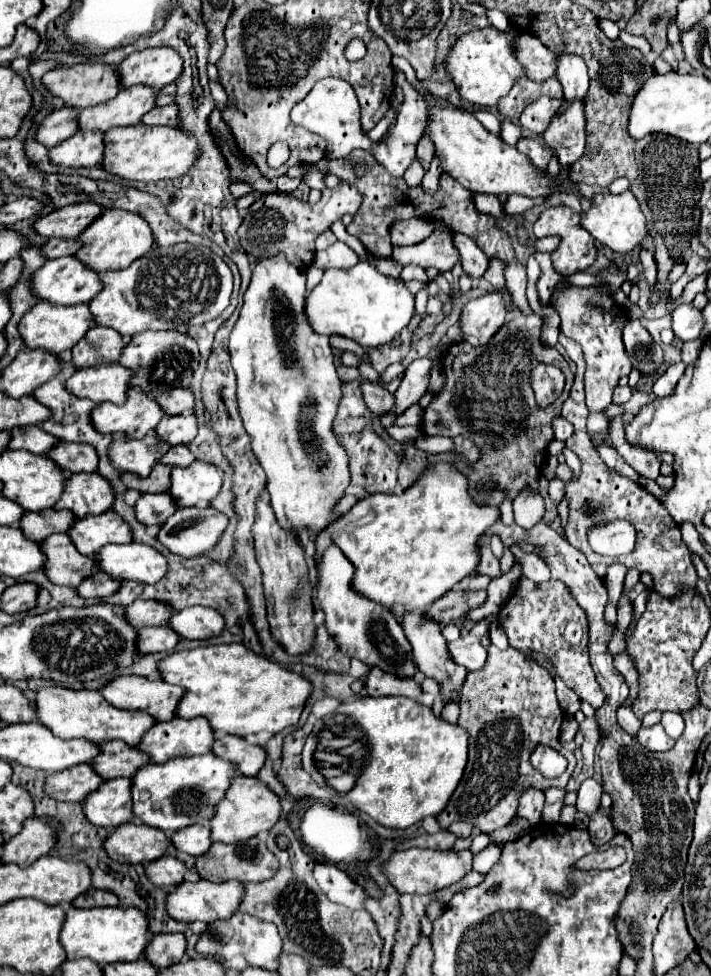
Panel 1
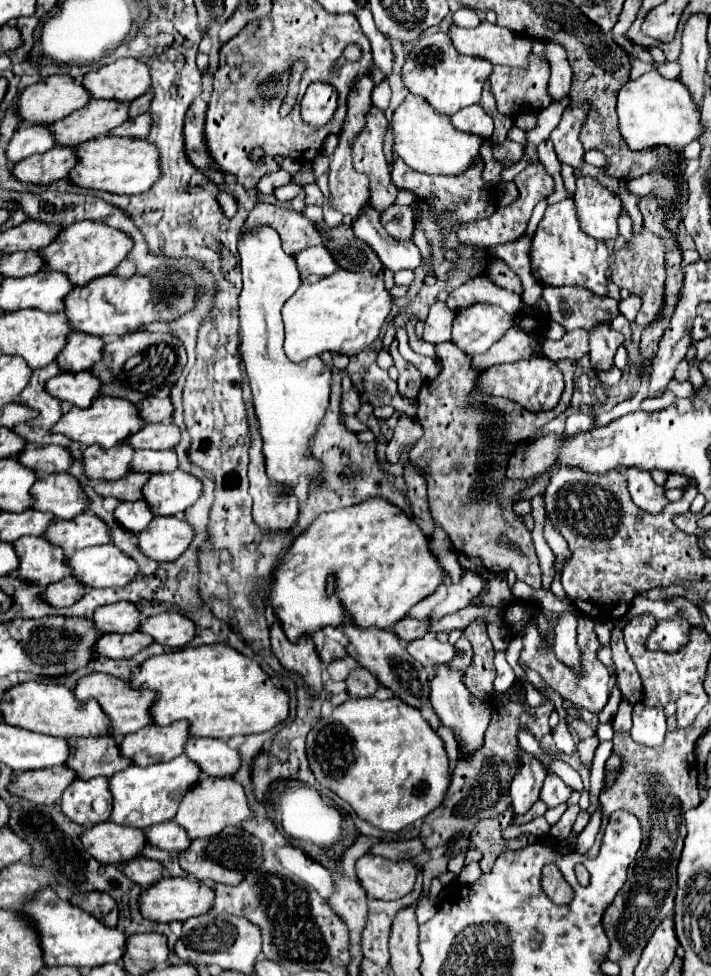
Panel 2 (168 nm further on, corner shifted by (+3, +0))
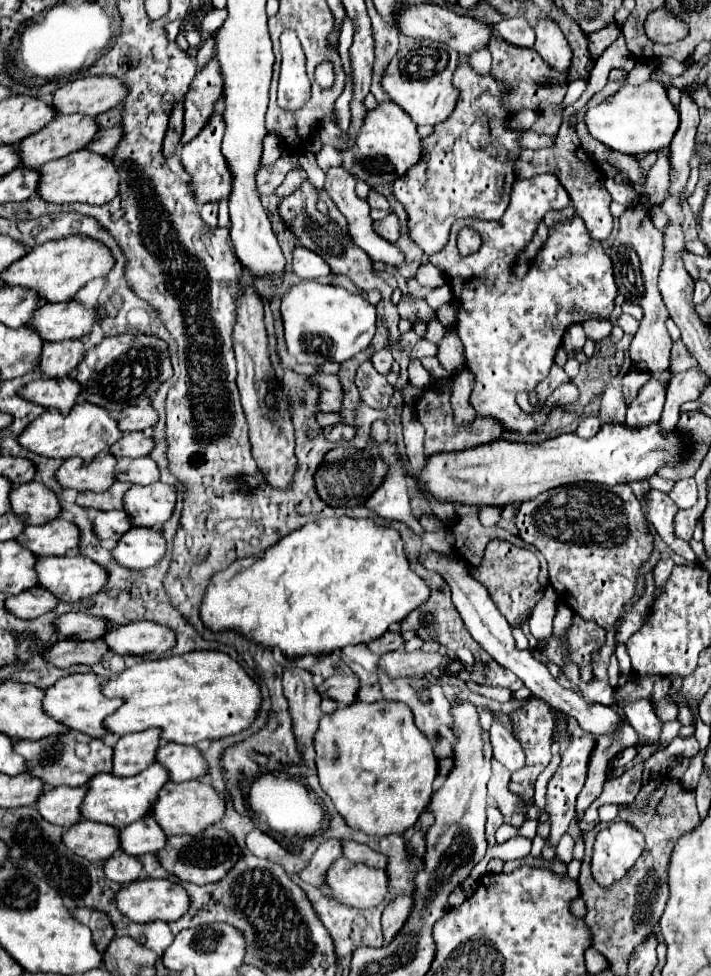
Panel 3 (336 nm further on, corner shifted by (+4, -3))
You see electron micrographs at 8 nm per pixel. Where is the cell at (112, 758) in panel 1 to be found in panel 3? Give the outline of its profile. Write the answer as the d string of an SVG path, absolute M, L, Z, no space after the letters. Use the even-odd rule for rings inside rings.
M71 730L69 734L53 734L53 736L45 736L41 740L17 740L15 742L15 752L19 752L27 764L29 764L29 774L41 778L47 786L55 788L55 786L85 786L91 778L95 778L95 774L101 772L111 772L113 770L113 748L105 746L103 740L91 738L87 734L81 734L77 730ZM85 742L89 744L89 754L85 758L77 758L75 754L75 744Z

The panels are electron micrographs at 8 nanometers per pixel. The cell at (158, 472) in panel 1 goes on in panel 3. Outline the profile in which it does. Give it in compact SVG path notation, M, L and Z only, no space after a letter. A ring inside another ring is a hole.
M115 482L107 492L79 492L79 506L95 508L95 510L123 510L123 496L131 488L127 482Z

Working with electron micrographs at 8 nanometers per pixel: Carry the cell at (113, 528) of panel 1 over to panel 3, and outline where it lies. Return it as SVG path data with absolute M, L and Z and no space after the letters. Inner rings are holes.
M55 518L43 526L27 526L19 536L19 544L37 556L63 556L79 548L79 528L73 522Z

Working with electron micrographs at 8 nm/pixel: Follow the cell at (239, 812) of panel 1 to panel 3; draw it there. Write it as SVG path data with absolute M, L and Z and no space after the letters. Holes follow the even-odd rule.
M189 780L189 782L167 782L159 792L159 798L153 806L153 818L163 828L167 836L181 836L181 834L201 834L207 826L213 826L223 818L225 812L225 798L217 794L217 790L203 780Z

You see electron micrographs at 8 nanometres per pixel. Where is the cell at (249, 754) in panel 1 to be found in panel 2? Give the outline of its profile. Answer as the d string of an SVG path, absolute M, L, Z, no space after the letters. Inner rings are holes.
M188 737L184 753L194 761L204 775L210 777L230 777L236 767L240 767L238 751L230 749L224 739L196 739Z

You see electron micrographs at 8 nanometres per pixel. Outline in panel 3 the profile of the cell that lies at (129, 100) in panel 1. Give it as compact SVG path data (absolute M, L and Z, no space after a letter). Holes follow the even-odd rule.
M71 114L71 116L63 116L63 118L55 116L43 130L39 130L37 134L31 134L25 140L21 140L21 144L19 144L21 164L37 168L37 166L43 166L45 162L51 162L51 160L63 158L63 156L67 156L75 150L87 148L91 138L97 134L97 130L99 130L99 126L97 126L95 118L83 118L81 114Z

